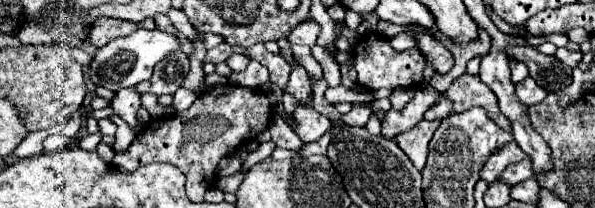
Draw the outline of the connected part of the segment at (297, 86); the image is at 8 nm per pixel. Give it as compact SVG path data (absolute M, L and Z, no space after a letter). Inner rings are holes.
M291 55L291 77L287 83L287 89L299 103L303 103L303 99L311 93L311 81L309 75L305 71L305 67L297 61L295 55Z

